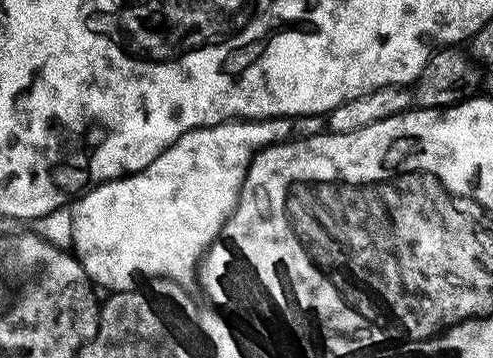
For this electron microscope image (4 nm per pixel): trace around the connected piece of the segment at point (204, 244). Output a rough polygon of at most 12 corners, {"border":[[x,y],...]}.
{"border":[[290,118],[198,127],[70,208],[107,293],[194,284]]}

